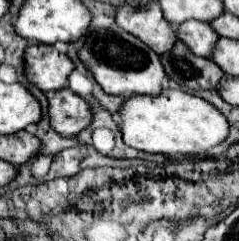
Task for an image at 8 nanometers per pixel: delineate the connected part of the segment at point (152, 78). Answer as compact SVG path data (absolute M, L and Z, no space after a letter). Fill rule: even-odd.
M120 27L90 31L82 37L84 45L78 51L78 59L90 69L96 83L110 95L130 97L132 93L138 95L158 95L162 89L162 79L166 77L160 57L148 49L138 37L126 33Z

